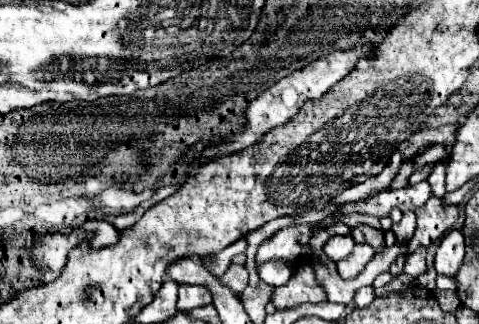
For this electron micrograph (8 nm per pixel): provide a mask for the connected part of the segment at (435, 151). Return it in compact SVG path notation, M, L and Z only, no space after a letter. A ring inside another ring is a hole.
M436 145L430 148L414 160L413 173L420 170L424 165L436 162L446 155L446 149L443 145Z

